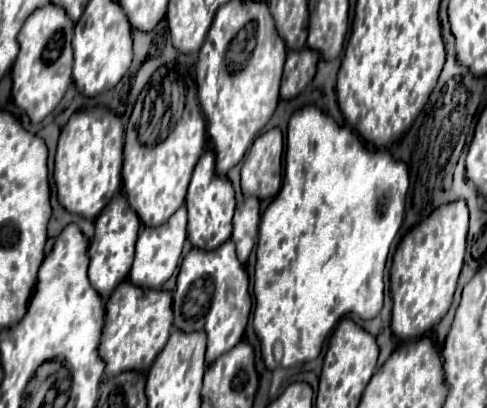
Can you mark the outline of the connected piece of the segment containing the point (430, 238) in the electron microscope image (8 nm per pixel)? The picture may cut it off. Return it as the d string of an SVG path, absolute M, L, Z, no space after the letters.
M463 199L439 205L427 219L415 225L399 241L391 265L393 319L391 329L397 339L419 339L431 331L447 313L455 285L463 267L469 213Z

